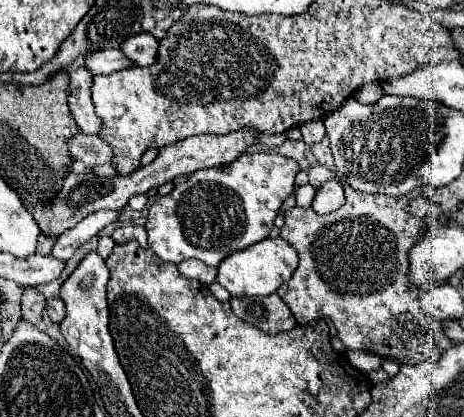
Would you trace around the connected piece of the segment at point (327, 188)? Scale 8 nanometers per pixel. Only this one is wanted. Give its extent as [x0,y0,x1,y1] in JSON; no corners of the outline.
[311,181,345,215]

